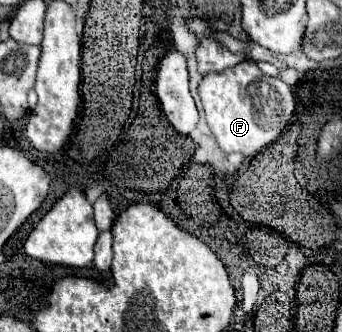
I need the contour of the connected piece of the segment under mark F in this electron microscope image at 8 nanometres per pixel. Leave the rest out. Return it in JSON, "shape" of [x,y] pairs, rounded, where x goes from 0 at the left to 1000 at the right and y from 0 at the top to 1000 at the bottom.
{"shape":[[[711,184],[646,220],[605,220],[582,250],[582,292],[599,328],[605,377],[687,509],[816,413],[839,370],[857,364],[868,316],[857,268],[816,232],[769,226],[740,184]]]}

